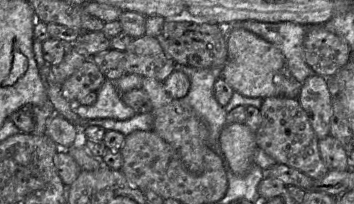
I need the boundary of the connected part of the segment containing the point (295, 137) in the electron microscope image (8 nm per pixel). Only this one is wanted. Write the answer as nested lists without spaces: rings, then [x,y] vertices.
[[[284,96],[267,97],[259,108],[261,124],[256,132],[257,146],[276,163],[295,168],[311,179],[321,179],[330,170],[321,158],[318,142],[306,111],[298,99]]]

